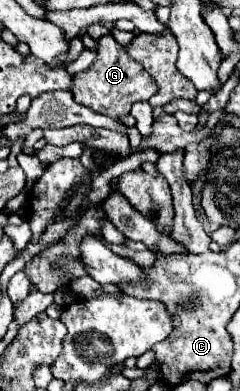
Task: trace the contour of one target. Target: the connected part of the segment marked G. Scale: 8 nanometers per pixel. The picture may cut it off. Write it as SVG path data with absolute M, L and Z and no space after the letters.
M105 34L95 42L97 42L97 60L87 70L75 74L71 92L79 104L89 106L91 110L105 114L113 120L119 120L131 112L131 106L135 102L151 98L157 92L157 84L153 82L153 78L149 78L149 74L143 70L139 62L133 62L125 54L125 48L119 42L115 42L111 34Z

